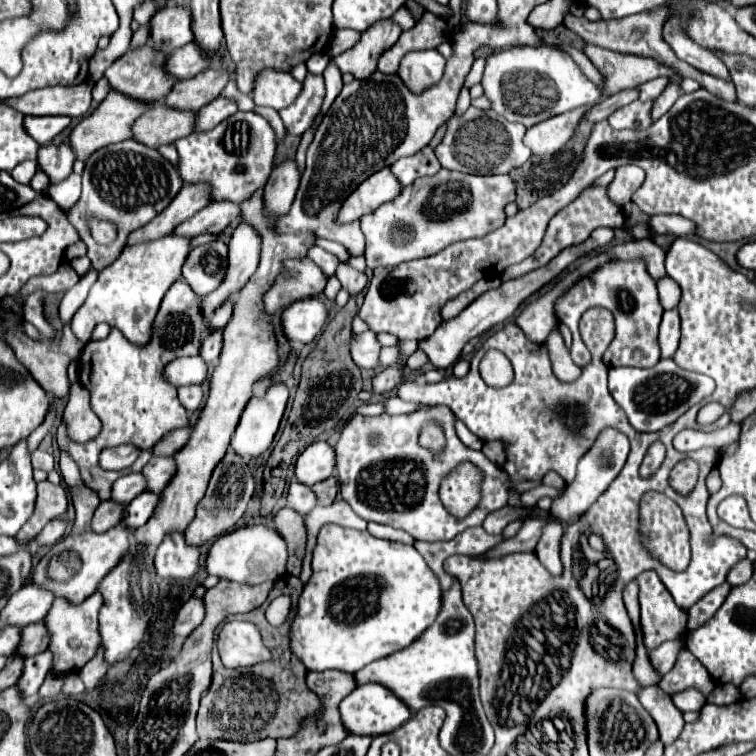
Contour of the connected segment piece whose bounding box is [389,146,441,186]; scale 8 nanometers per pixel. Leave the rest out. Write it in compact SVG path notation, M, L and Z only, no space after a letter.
M427 146L413 156L397 160L389 170L393 172L393 176L397 176L401 186L409 186L411 182L415 182L421 176L433 176L439 168L441 168L441 164L435 158L433 148Z

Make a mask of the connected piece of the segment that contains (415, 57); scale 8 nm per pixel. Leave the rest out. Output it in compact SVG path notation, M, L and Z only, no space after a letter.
M419 50L409 52L401 60L399 76L413 92L421 94L425 88L431 88L441 80L445 70L445 58L437 50Z

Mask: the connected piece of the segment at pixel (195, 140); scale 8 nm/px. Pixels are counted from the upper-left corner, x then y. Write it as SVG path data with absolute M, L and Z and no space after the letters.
M235 112L211 132L189 134L175 142L179 152L179 176L183 182L205 182L211 186L211 200L243 202L265 186L275 168L275 132L255 112Z

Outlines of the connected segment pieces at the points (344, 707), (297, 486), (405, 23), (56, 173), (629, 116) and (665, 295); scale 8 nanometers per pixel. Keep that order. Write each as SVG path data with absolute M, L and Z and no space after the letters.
M365 684L361 688L355 688L339 704L339 714L341 714L341 722L345 724L345 730L349 734L365 734L365 736L389 734L411 718L411 710L391 690L387 690L379 684Z
M293 480L293 482L291 482L291 488L289 488L289 492L287 492L287 504L289 504L295 512L305 514L305 512L309 512L309 510L317 504L317 500L315 500L315 494L311 492L309 486Z
M401 6L401 8L391 16L391 20L393 20L395 24L399 24L401 30L409 30L409 28L415 26L415 18L413 18L413 14L411 14L405 6Z
M45 144L39 148L37 164L49 176L51 184L65 180L73 172L73 162L75 162L75 154L67 144L59 144L59 146Z
M635 100L619 110L615 110L611 116L609 116L609 124L617 130L623 130L623 128L633 128L633 130L645 130L649 128L649 124L653 124L651 120L651 108L653 108L653 100L647 100L647 102L641 102L641 100Z
M663 278L657 282L657 288L659 288L659 298L661 298L661 306L665 310L669 308L677 308L679 304L679 298L681 298L681 288L675 280L671 278Z

